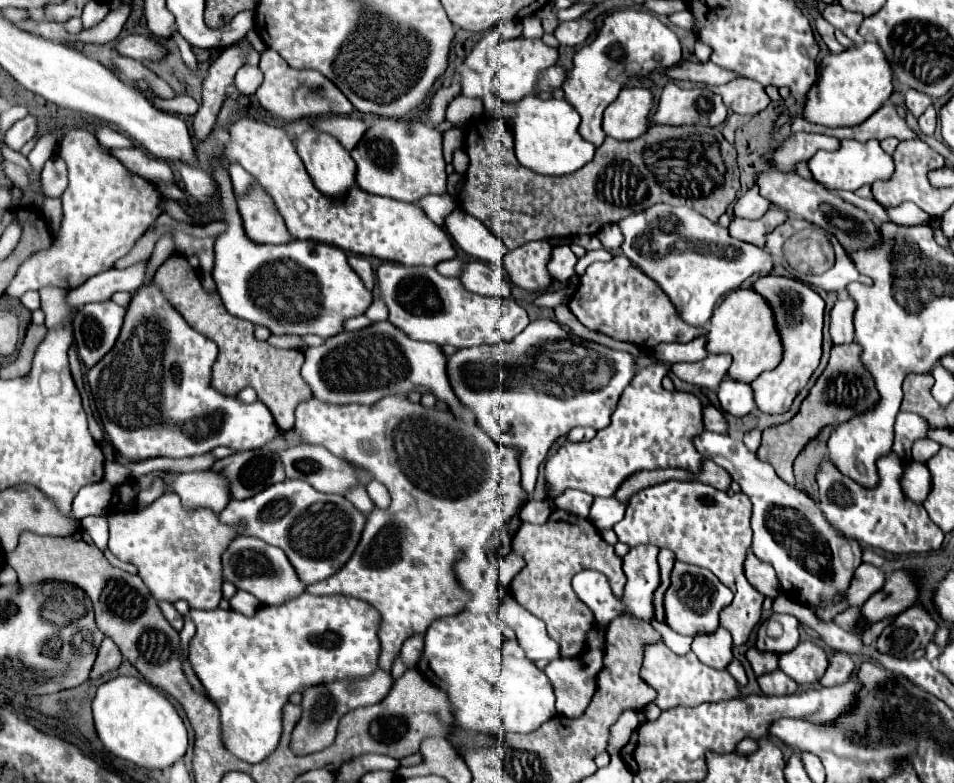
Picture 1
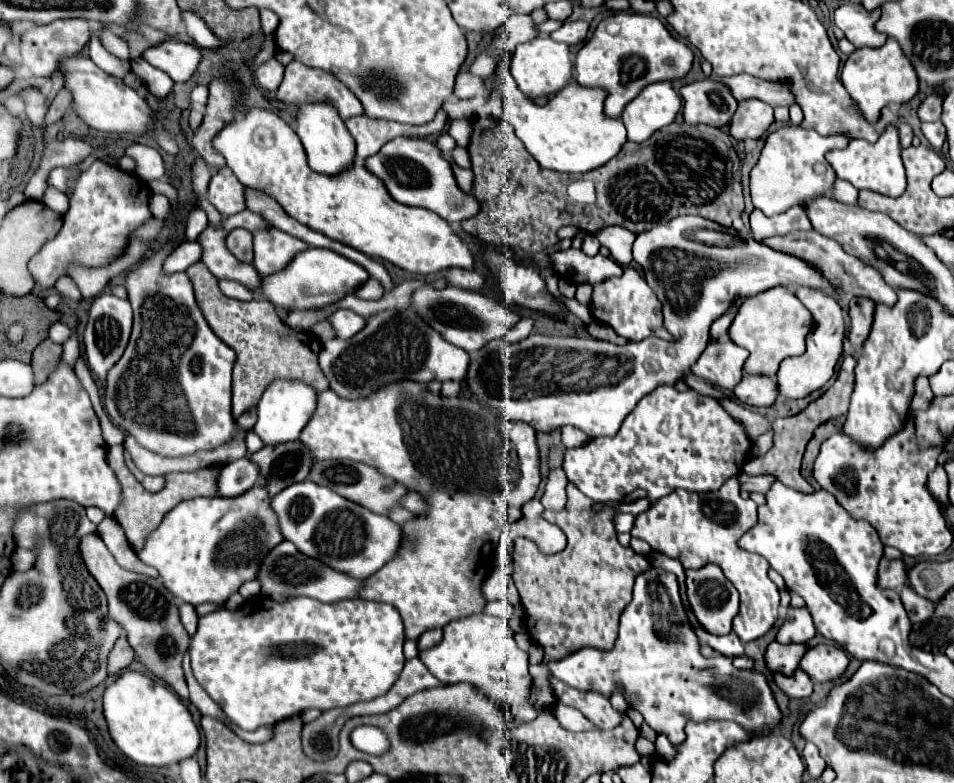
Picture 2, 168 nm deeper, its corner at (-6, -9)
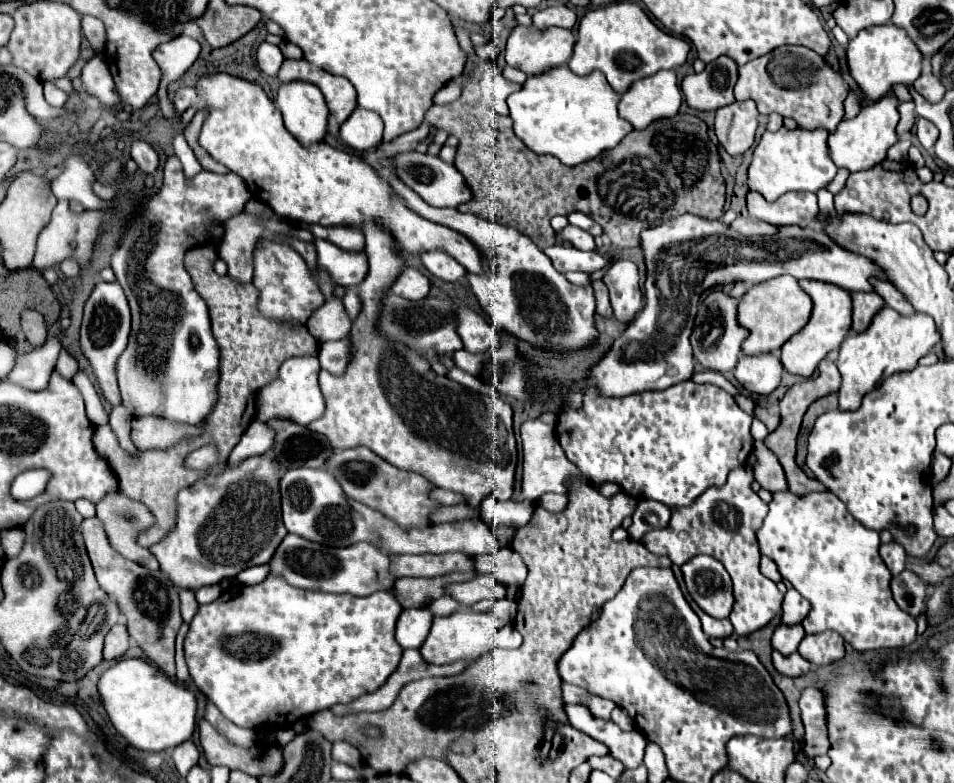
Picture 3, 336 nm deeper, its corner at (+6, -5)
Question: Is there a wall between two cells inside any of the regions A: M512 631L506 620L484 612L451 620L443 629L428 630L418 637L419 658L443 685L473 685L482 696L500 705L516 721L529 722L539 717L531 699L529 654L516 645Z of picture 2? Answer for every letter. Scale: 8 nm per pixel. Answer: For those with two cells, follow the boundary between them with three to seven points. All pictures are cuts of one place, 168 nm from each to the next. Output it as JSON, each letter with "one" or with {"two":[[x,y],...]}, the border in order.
{"A":{"two":[[443,629],[442,637],[434,645],[419,651]]}}

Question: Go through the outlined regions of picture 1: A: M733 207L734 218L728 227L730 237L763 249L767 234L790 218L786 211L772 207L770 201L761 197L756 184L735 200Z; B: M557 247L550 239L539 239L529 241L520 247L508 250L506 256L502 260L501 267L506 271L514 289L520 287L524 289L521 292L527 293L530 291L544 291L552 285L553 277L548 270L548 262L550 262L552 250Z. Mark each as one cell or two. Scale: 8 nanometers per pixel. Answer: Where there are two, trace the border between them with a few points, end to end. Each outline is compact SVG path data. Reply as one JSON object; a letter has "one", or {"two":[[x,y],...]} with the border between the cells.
{"A":{"two":[[772,207],[755,219],[745,217],[734,218]]},"B":"one"}

